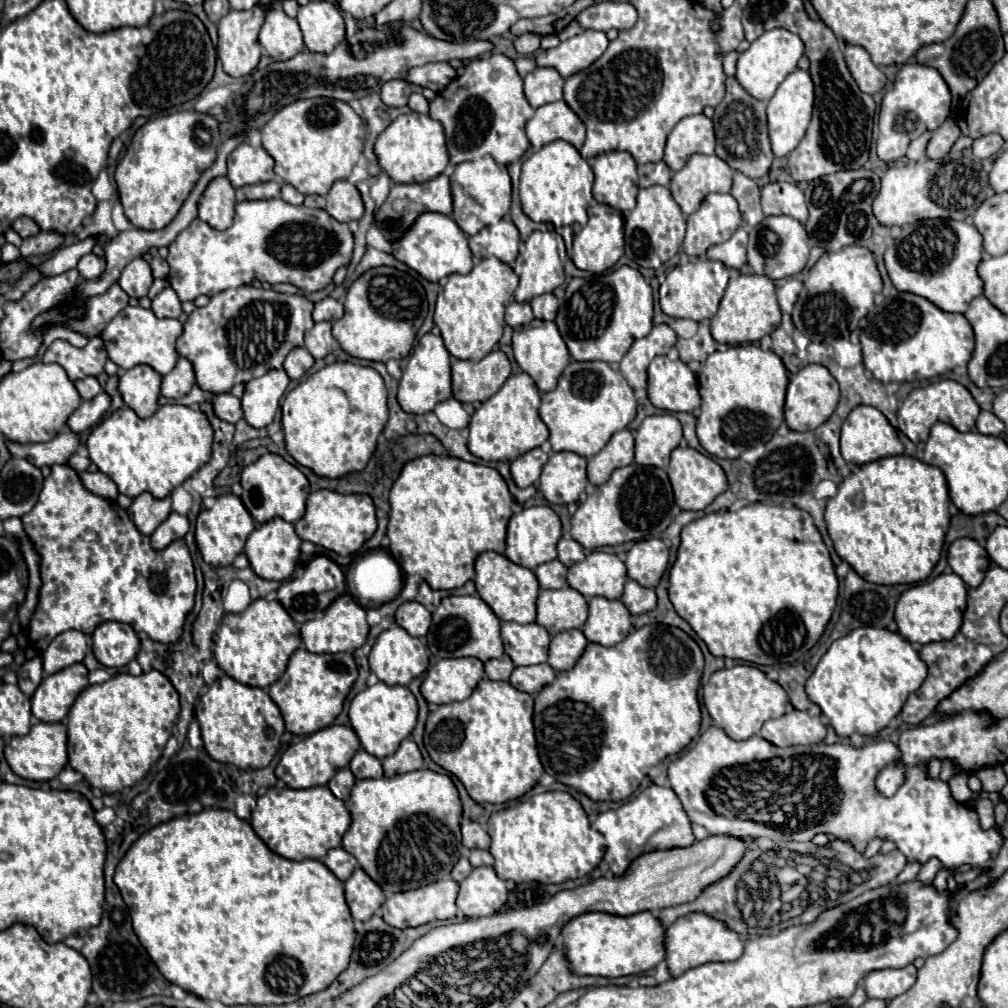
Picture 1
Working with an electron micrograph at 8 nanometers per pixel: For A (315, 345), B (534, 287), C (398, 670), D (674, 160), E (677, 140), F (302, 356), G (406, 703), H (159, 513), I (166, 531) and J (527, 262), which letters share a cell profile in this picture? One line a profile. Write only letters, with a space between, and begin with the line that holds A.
A
B J
C
D E
F
G
H
I

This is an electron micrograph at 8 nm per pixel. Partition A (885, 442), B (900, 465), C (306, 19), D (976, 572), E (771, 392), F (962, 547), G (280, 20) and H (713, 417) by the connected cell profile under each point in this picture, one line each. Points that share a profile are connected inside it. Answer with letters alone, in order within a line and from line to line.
A
B
C
D F
E H
G

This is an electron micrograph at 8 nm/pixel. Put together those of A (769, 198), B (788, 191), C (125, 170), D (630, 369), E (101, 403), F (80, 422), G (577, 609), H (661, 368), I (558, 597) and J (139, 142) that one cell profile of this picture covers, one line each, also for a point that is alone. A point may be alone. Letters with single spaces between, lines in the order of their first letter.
A B
C J
D
E F
G I
H

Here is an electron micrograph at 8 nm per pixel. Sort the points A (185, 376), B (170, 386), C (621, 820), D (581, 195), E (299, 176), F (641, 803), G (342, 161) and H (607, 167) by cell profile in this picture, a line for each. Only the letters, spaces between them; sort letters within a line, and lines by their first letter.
A B
C F
D
E G
H

